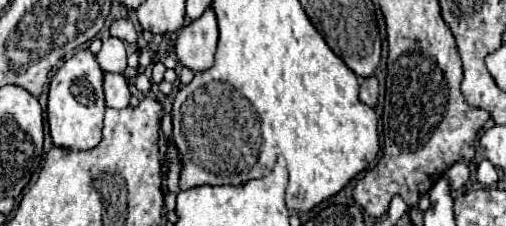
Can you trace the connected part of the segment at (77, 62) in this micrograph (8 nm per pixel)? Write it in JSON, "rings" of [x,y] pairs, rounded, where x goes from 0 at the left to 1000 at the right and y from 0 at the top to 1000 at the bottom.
{"rings":[[[176,217],[136,252],[101,350],[97,376],[97,571],[105,633],[125,659],[184,659],[200,624],[208,500],[204,305]]]}

